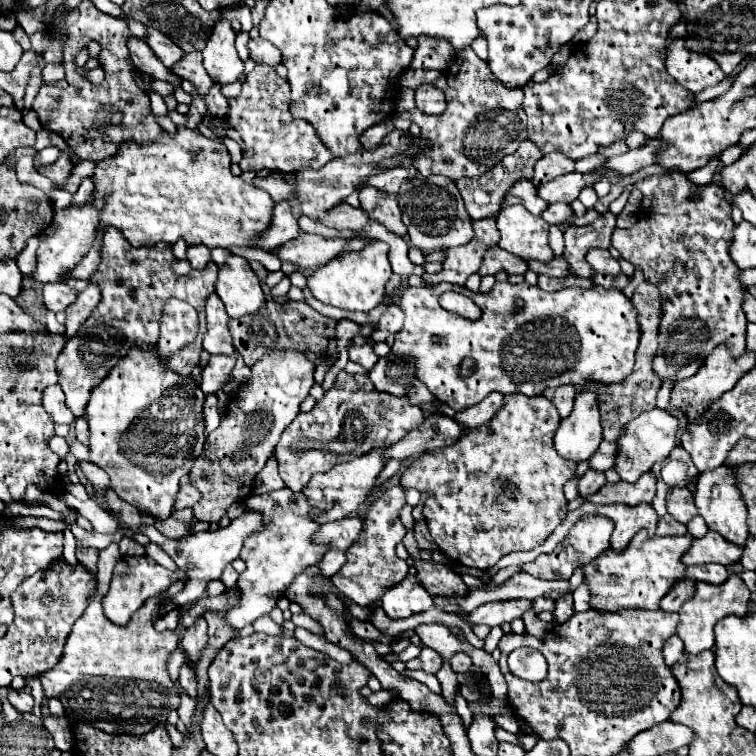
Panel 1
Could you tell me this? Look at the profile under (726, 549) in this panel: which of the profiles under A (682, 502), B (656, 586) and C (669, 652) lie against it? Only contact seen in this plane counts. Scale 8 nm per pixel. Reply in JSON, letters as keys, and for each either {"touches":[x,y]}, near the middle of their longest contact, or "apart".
{"A":"apart","B":{"touches":[684,552]},"C":"apart"}

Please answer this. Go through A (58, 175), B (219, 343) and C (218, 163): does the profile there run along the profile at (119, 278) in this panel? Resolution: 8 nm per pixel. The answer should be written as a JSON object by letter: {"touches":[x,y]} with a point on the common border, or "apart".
{"A":"apart","B":{"touches":[206,301]},"C":{"touches":[126,240]}}

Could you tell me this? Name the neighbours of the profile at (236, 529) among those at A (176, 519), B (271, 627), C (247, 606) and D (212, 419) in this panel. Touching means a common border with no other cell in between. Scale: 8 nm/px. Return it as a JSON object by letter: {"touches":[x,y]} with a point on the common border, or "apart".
{"A":{"touches":[167,536]},"B":"apart","C":{"touches":[254,531]},"D":"apart"}

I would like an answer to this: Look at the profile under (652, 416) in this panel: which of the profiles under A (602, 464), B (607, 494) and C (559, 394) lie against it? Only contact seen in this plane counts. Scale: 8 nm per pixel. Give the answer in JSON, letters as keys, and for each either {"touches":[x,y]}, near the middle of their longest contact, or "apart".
{"A":{"touches":[616,455]},"B":{"touches":[636,479]},"C":"apart"}

